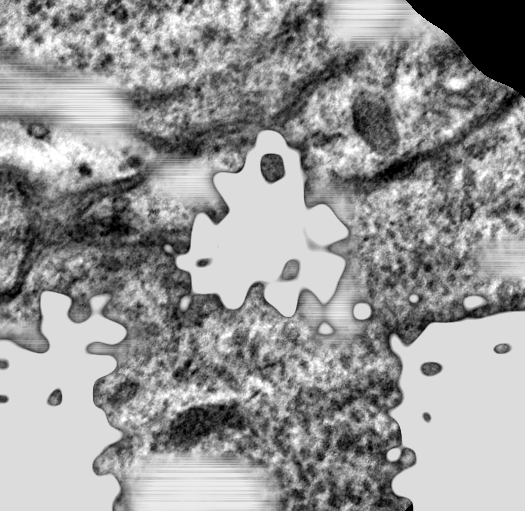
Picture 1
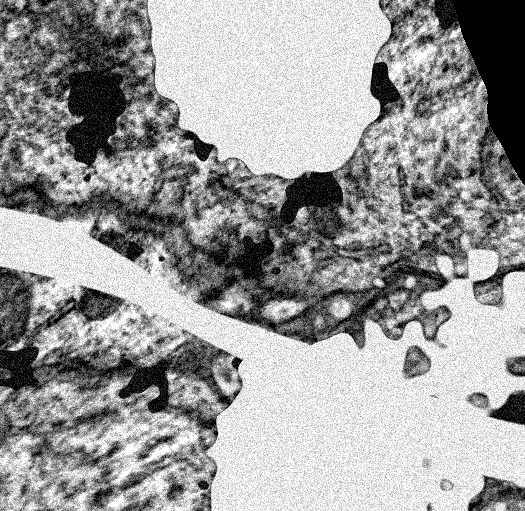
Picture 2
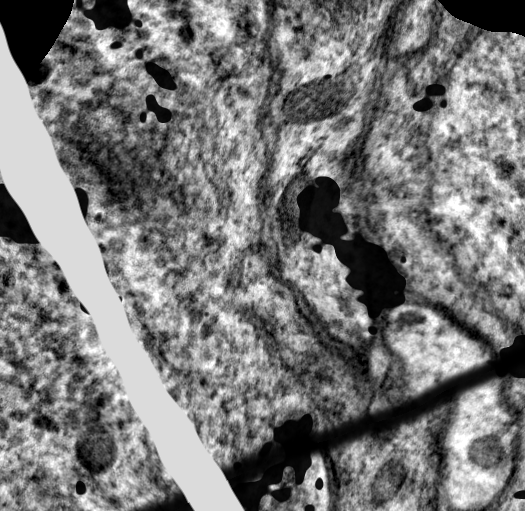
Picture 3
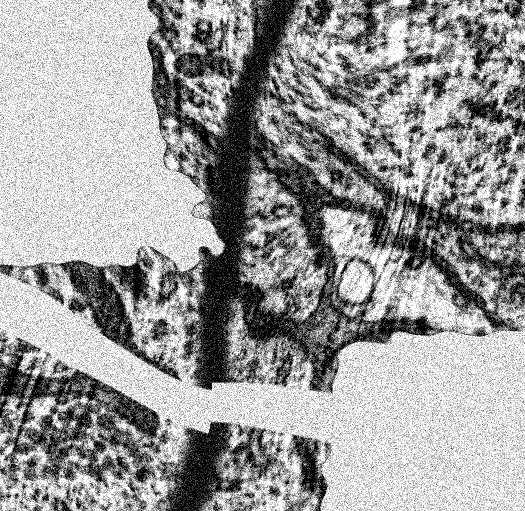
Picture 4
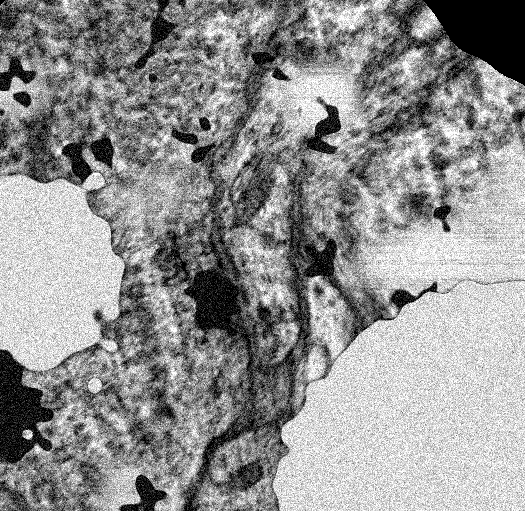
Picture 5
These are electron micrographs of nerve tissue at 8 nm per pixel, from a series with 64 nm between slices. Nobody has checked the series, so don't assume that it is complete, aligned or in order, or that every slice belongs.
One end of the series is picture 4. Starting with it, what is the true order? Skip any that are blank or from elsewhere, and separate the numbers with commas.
4, 5, 1, 3, 2

